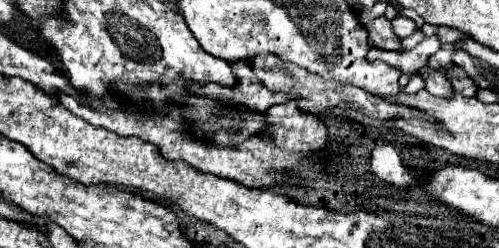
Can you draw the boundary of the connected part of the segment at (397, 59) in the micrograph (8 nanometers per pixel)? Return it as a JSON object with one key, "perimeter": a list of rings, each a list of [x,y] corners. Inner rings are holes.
{"perimeter":[[[433,37],[433,39],[421,41],[415,49],[403,51],[403,53],[399,53],[399,51],[385,51],[385,49],[379,49],[379,47],[371,47],[369,53],[367,53],[367,59],[369,61],[385,61],[389,65],[395,65],[403,73],[411,75],[411,73],[417,73],[425,65],[425,61],[435,51],[439,51],[439,49],[441,49],[441,41],[437,37]]]}

